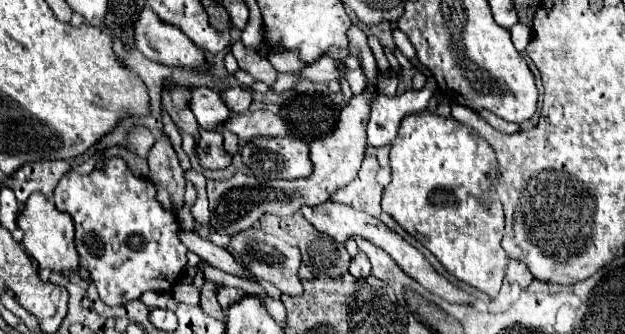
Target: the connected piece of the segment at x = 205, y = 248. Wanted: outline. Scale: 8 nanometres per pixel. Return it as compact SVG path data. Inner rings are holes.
M182 230L180 232L180 240L186 244L186 248L194 254L198 254L202 260L206 260L208 264L212 264L214 268L220 268L228 274L234 274L234 276L240 276L244 280L252 280L252 274L250 272L244 272L244 268L240 268L240 264L236 264L236 260L230 256L228 250L208 242L208 240L202 240L200 236L196 236L194 232L186 232Z

